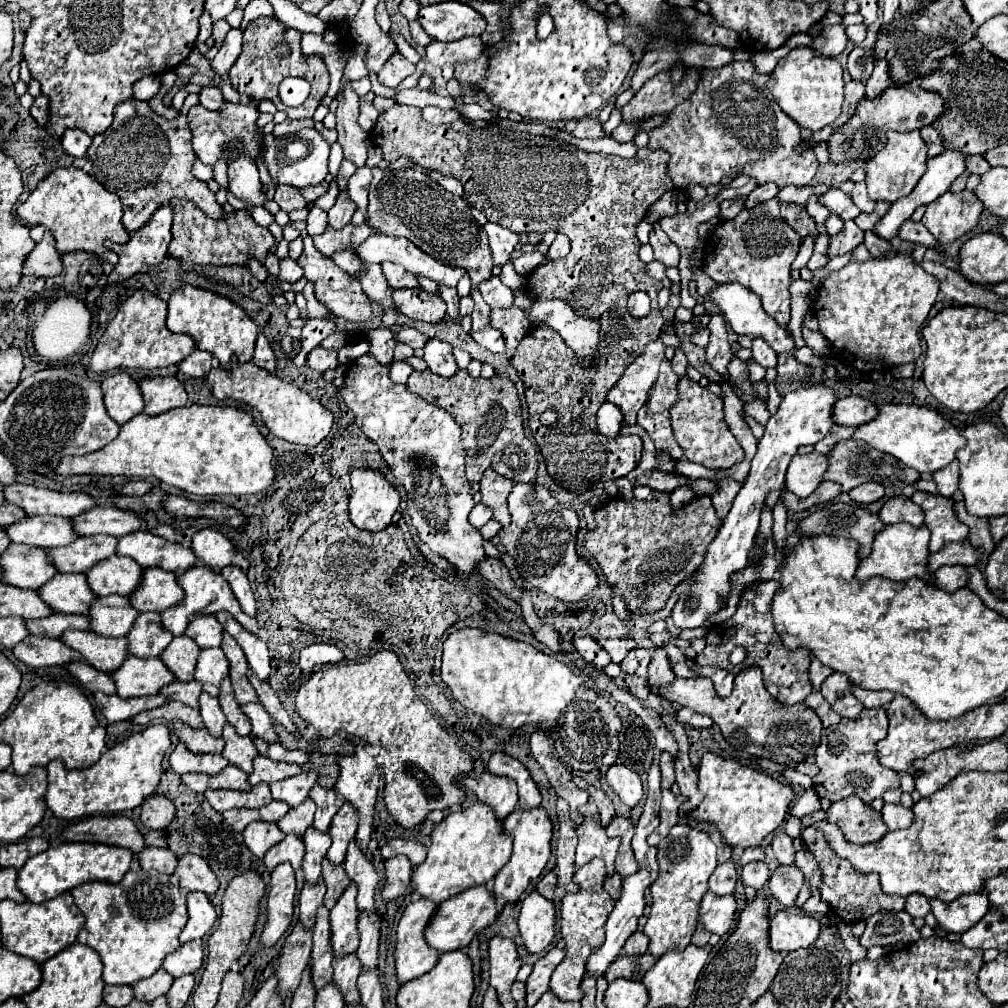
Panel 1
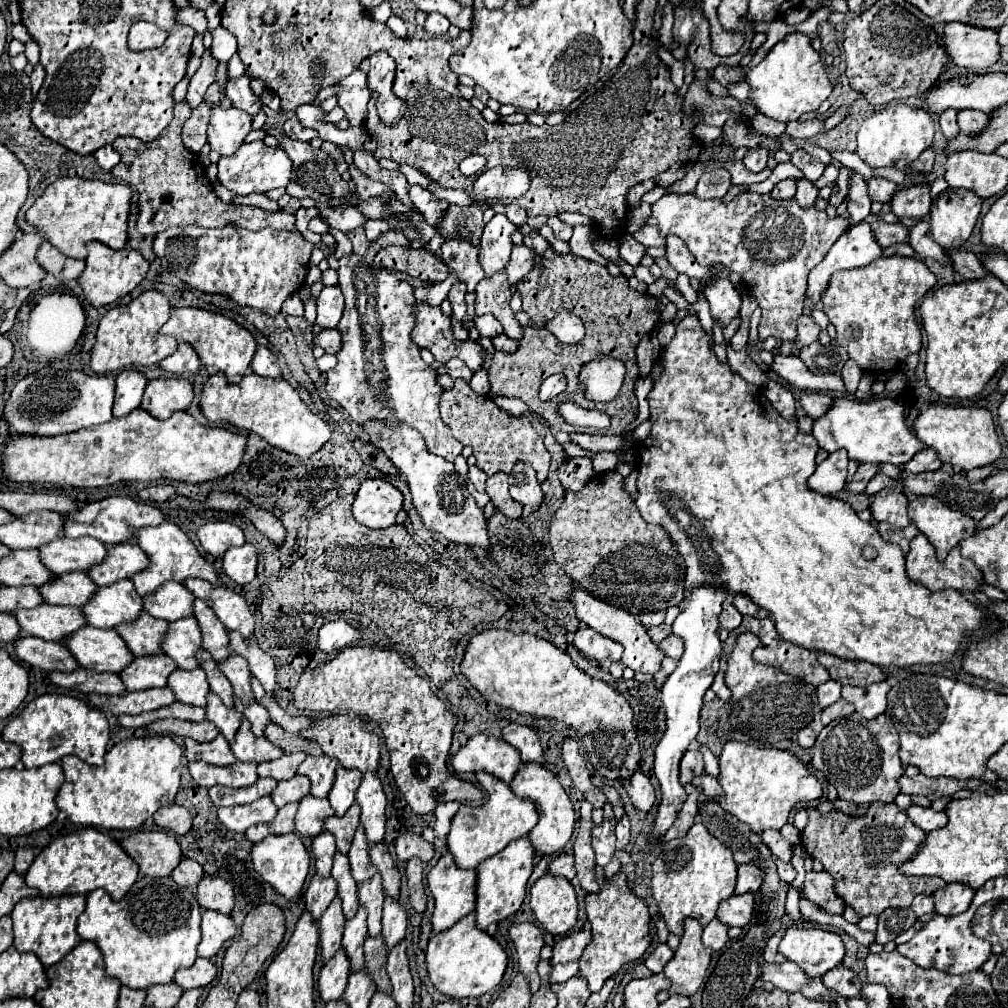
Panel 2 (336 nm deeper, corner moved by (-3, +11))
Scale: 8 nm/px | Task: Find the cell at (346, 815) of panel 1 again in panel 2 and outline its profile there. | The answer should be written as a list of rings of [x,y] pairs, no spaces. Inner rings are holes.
[[[338,767],[334,787],[328,795],[328,801],[334,807],[338,817],[342,817],[342,813],[346,813],[350,809],[350,805],[354,803],[354,793],[356,793],[360,781],[362,781],[362,773],[358,769]]]

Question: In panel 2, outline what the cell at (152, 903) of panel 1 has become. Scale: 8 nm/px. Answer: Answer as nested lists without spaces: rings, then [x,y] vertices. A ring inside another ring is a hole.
[[[140,877],[122,901],[114,901],[104,889],[88,893],[86,909],[78,919],[78,935],[100,945],[110,977],[132,989],[146,989],[148,985],[172,981],[180,967],[190,967],[196,961],[200,905],[192,889],[180,887],[172,877]]]

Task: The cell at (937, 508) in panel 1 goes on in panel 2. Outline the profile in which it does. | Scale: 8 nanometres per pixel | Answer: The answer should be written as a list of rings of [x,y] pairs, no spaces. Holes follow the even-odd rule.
[[[916,497],[908,505],[908,515],[936,549],[938,561],[944,561],[948,551],[976,531],[976,521],[962,511],[954,511],[934,497]]]

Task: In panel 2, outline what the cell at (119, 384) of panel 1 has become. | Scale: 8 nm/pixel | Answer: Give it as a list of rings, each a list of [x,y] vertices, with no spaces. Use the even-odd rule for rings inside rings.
[[[126,369],[116,377],[116,399],[114,399],[114,417],[124,417],[132,409],[140,407],[142,393],[146,387],[146,377],[138,371]]]

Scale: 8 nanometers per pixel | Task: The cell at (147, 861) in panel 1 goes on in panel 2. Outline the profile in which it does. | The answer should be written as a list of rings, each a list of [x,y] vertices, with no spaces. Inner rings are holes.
[[[184,857],[184,859],[178,863],[178,867],[174,869],[172,879],[174,879],[178,885],[196,887],[196,885],[198,885],[198,881],[202,879],[202,875],[204,875],[202,865],[198,865],[198,861],[194,861],[194,859]]]

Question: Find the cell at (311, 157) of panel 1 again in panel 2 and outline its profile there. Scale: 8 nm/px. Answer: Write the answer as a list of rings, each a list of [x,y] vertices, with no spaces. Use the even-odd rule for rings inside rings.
[[[264,141],[244,143],[234,157],[222,157],[218,161],[218,181],[236,195],[266,193],[276,187],[286,187],[290,181],[290,173],[292,173],[292,161],[288,153],[282,147],[264,145]]]

